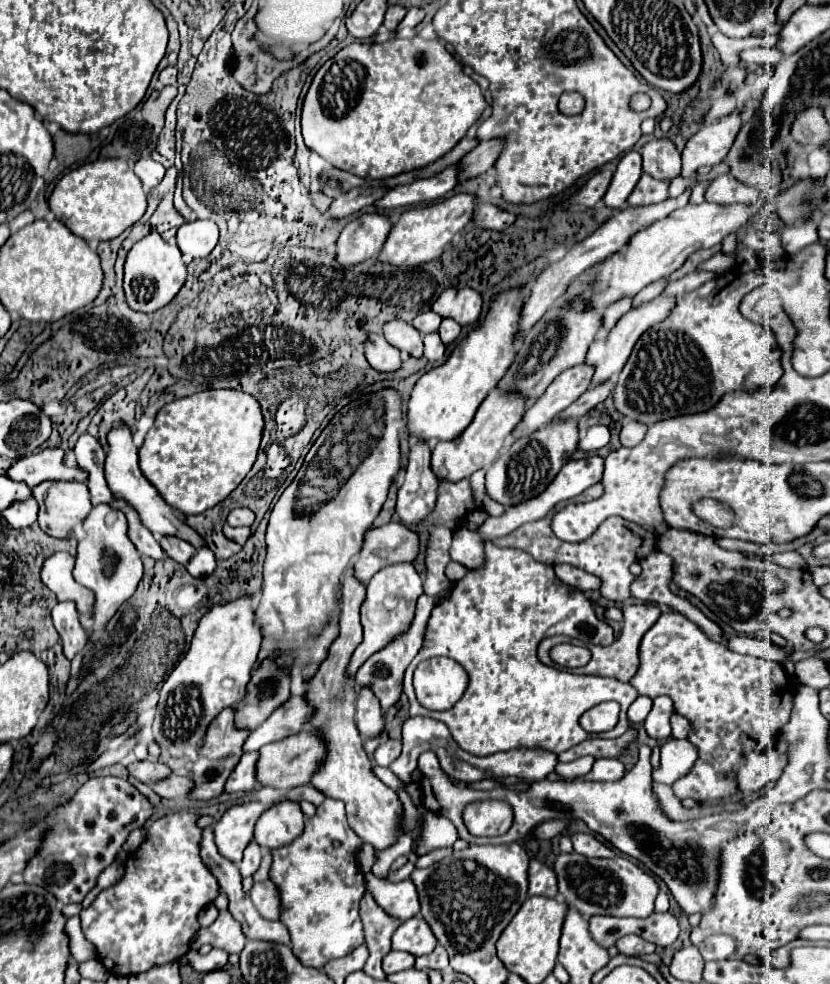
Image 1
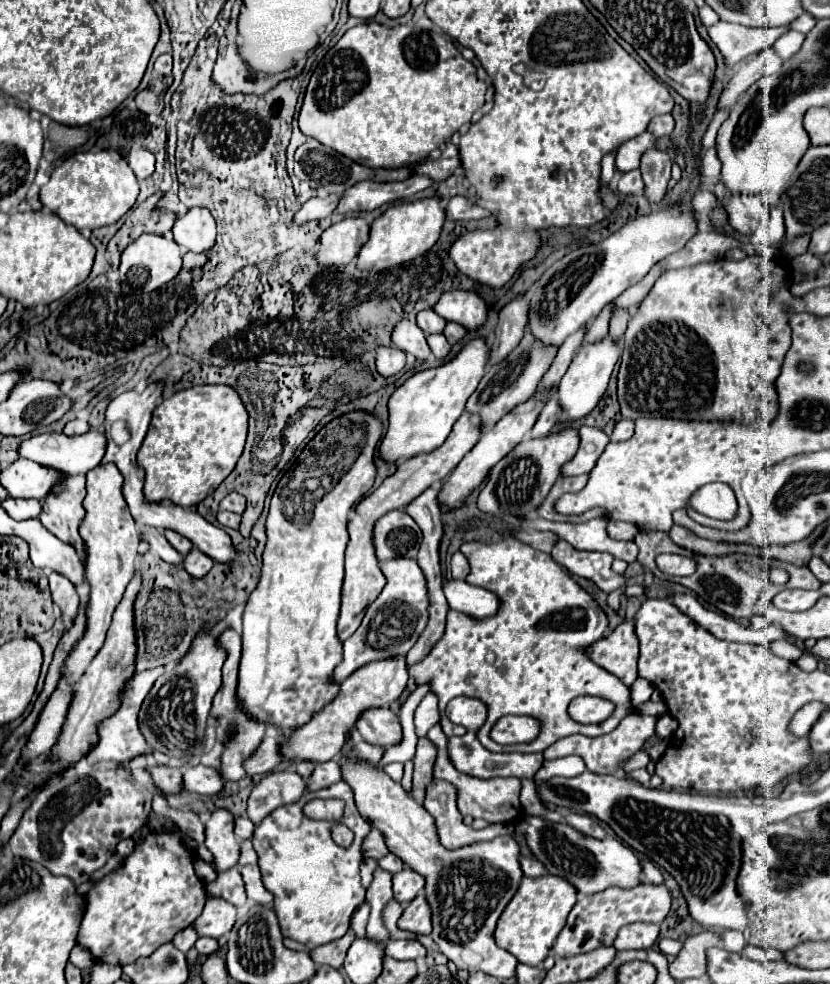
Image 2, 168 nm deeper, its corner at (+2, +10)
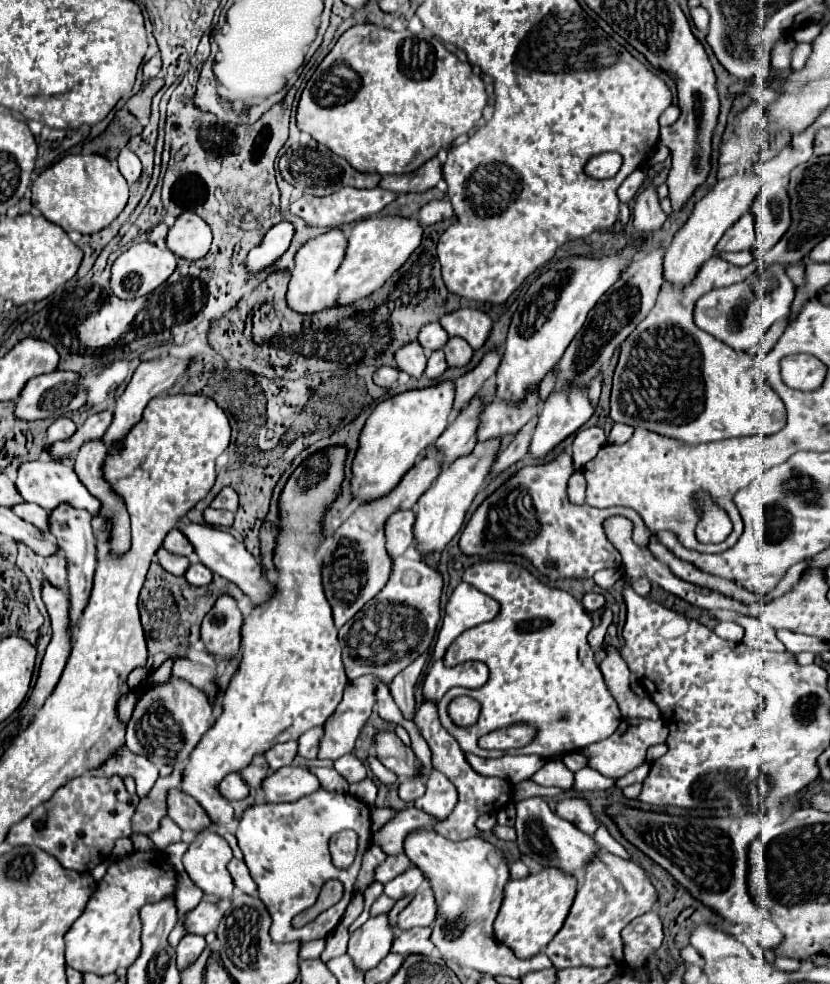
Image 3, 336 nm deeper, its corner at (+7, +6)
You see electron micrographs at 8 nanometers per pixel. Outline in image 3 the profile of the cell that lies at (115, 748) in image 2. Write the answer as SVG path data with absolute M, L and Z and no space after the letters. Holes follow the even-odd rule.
M126 747L112 755L102 767L92 769L90 773L94 777L112 777L112 775L118 775L122 779L132 777L136 781L138 797L144 797L158 779L158 769L146 757L132 755Z

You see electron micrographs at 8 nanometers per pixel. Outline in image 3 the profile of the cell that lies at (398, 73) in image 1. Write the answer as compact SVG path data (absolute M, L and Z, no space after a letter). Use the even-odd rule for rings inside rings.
M354 25L350 27L334 45L334 49L324 57L324 61L318 65L318 69L314 71L312 79L306 83L306 89L302 91L300 97L300 105L298 105L298 113L296 113L296 121L298 121L298 129L310 133L318 143L326 145L330 151L334 151L336 155L344 157L356 171L362 173L378 173L378 175L388 175L388 173L410 173L418 167L422 167L428 159L436 157L436 153L442 147L450 147L452 141L464 133L470 133L476 125L476 121L482 117L482 109L488 105L488 95L484 91L484 83L480 79L480 75L472 73L470 63L462 63L458 61L456 55L452 55L434 35L422 31L422 33L412 33L408 29L404 31L390 31L390 29L382 29L378 25Z

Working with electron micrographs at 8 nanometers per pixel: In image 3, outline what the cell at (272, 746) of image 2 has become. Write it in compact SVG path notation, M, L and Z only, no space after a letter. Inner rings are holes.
M286 741L286 743L280 743L276 747L272 747L270 751L264 753L268 765L272 771L284 767L284 765L292 765L294 757L298 755L298 741Z

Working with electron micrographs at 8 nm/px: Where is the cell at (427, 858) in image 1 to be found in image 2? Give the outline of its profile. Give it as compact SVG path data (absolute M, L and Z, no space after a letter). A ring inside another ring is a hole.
M439 779L431 781L431 785L427 787L423 807L435 819L439 843L447 849L459 849L463 845L471 845L477 841L491 841L499 835L513 833L511 825L491 825L481 831L467 827L455 805L455 787L447 781Z

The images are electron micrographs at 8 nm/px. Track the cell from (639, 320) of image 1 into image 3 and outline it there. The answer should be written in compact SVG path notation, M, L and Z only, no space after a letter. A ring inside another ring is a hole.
M562 389L552 393L546 401L544 407L538 415L538 423L536 429L532 433L532 441L530 441L530 455L534 459L544 459L556 445L560 445L566 437L570 437L572 433L576 433L594 413L594 407L590 405L586 391L582 389Z

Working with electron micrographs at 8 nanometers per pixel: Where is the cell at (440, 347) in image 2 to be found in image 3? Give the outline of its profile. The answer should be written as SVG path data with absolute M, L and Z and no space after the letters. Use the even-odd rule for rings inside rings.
M432 351L428 357L428 367L426 367L426 377L428 379L438 379L444 375L444 371L448 369L448 363L444 359L444 351Z

